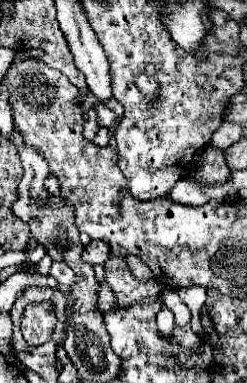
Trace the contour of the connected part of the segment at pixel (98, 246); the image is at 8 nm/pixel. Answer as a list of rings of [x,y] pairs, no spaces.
[[[92,240],[83,251],[83,259],[89,265],[103,265],[105,257],[110,255],[109,245],[102,240]]]

